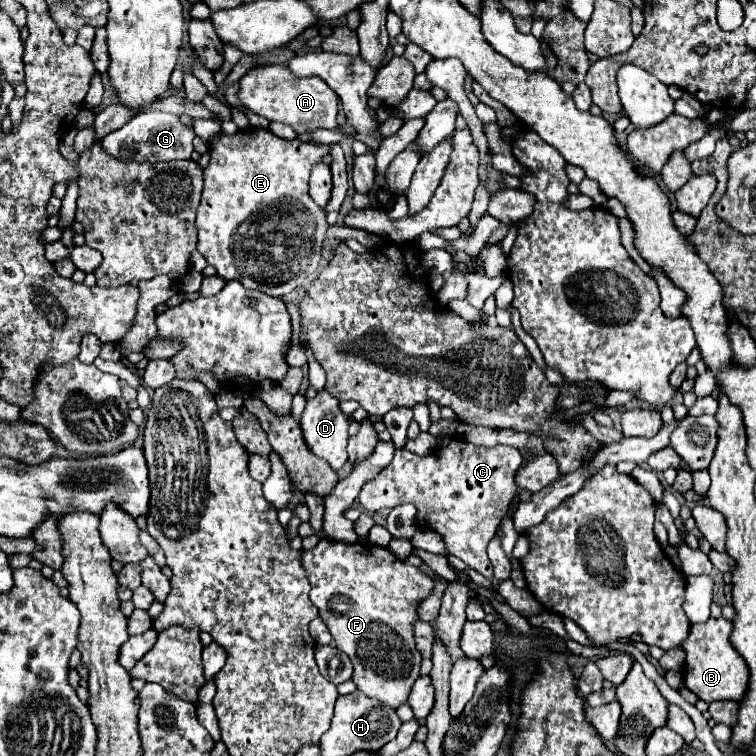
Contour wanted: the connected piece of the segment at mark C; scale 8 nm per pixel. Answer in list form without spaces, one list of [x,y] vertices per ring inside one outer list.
[[[451,438],[447,446],[435,448],[427,456],[417,456],[405,448],[395,450],[389,466],[385,466],[373,480],[365,482],[359,502],[365,510],[377,512],[381,508],[395,508],[411,502],[417,508],[419,528],[433,530],[443,536],[449,554],[461,558],[469,568],[493,582],[493,568],[487,558],[487,544],[509,508],[509,496],[515,488],[515,472],[523,456],[513,446],[475,446],[461,438]]]

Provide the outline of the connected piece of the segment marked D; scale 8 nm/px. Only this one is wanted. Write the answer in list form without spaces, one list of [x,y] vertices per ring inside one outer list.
[[[321,390],[313,400],[307,402],[307,408],[305,408],[299,424],[303,430],[303,438],[315,456],[327,460],[333,470],[339,470],[345,466],[345,462],[347,462],[347,438],[349,438],[347,426],[349,424],[347,424],[347,416],[343,416],[343,412],[339,408],[337,398],[333,398],[327,390]]]

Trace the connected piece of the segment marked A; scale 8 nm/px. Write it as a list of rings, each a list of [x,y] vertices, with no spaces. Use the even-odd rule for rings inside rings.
[[[255,66],[239,80],[237,96],[247,110],[267,118],[269,122],[289,124],[297,134],[307,134],[317,128],[337,130],[335,118],[339,96],[321,78],[289,76],[285,66]]]

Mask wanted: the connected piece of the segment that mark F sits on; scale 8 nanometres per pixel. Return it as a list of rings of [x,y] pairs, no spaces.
[[[319,540],[315,548],[301,552],[301,564],[311,584],[311,602],[317,606],[319,616],[327,624],[335,646],[343,650],[355,666],[353,682],[369,698],[375,698],[397,710],[401,704],[407,702],[411,686],[419,676],[421,654],[417,652],[413,642],[413,620],[417,616],[417,602],[429,596],[429,592],[433,590],[433,580],[419,568],[397,560],[387,548],[369,542],[341,544]]]

